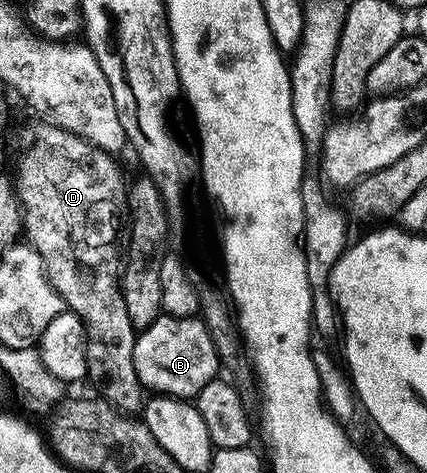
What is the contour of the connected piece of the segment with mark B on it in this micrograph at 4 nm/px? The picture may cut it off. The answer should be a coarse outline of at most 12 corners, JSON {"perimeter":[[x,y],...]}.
{"perimeter":[[157,317],[137,333],[142,386],[193,399],[218,376],[197,317]]}

